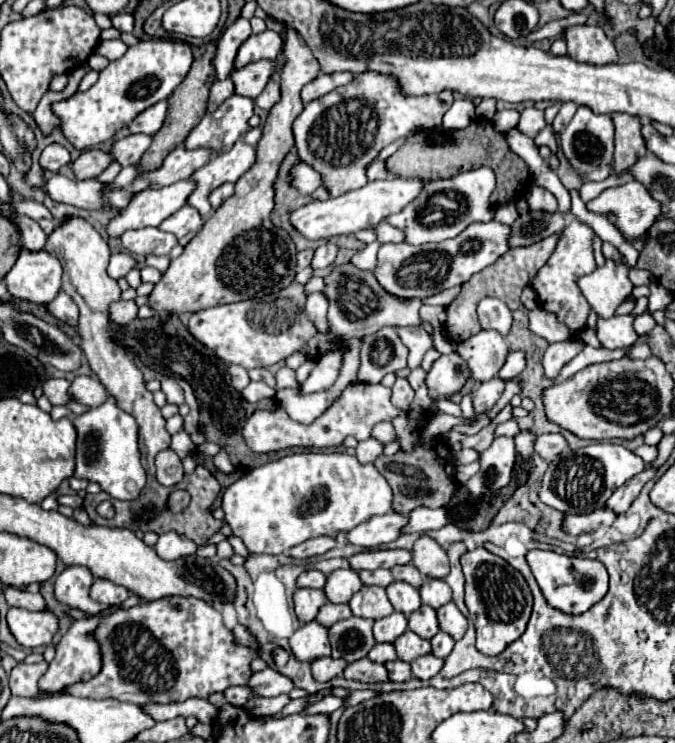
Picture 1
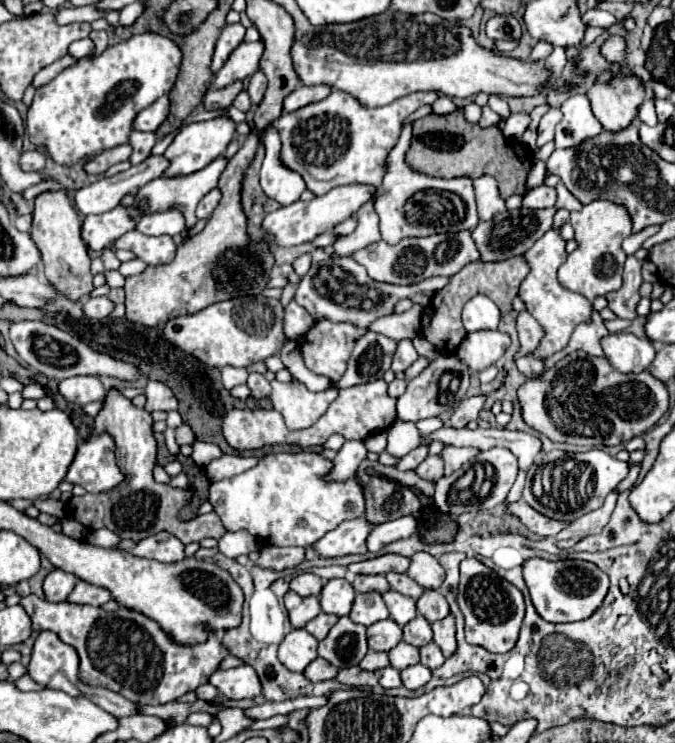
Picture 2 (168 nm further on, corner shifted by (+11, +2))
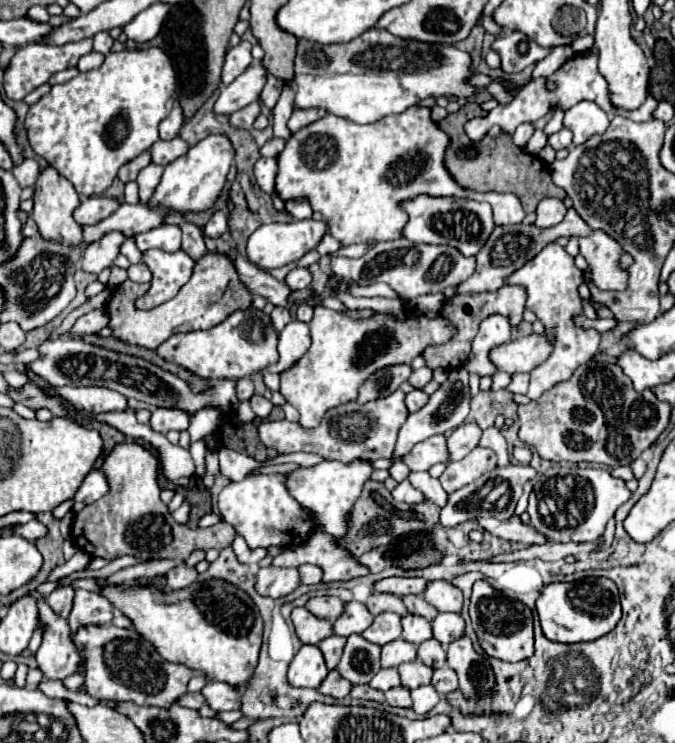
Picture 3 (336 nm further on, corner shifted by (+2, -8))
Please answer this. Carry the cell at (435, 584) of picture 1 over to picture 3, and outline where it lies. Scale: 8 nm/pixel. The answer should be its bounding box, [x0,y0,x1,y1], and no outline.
[432,614,464,646]

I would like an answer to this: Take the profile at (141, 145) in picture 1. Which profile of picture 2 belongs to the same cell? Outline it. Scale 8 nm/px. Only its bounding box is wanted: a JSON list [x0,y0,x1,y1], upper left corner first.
[129,130,157,164]

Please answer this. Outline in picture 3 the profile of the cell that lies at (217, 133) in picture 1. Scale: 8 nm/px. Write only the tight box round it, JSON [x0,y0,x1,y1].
[152,134,234,214]

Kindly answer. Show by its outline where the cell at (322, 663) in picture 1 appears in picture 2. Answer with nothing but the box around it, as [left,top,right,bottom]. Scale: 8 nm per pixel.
[305,658,337,682]

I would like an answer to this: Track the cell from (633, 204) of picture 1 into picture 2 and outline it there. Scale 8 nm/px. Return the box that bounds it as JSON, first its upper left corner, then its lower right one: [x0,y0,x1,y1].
[559,200,631,302]

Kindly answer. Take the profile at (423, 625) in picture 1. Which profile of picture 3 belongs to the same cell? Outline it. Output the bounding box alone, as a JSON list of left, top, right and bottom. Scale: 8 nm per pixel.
[418,638,446,668]

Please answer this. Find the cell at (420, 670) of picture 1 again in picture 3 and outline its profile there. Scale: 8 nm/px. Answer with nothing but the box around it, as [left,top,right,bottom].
[412,684,440,716]

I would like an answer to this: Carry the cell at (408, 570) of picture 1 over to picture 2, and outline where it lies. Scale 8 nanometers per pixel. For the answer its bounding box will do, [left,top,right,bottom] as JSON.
[387,572,423,600]

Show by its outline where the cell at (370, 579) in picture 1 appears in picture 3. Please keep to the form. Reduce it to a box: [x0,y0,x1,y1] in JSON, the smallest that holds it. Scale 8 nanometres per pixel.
[366,594,408,616]

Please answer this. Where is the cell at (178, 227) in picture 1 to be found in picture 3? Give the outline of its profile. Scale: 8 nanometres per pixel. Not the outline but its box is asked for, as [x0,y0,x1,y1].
[136,224,182,252]

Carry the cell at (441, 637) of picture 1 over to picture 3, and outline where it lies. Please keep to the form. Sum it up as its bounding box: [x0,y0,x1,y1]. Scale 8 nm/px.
[432,666,458,694]

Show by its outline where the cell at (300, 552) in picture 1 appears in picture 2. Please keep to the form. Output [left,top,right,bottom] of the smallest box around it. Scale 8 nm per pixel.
[257,546,305,572]

